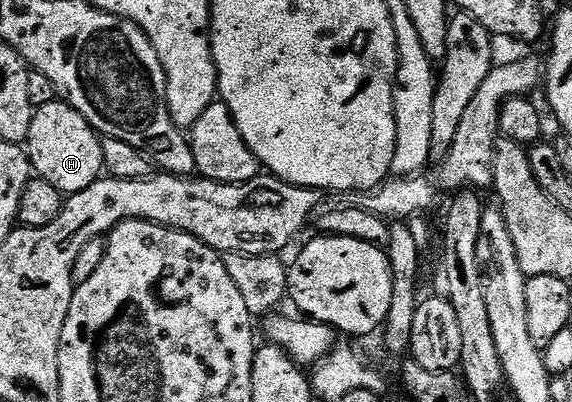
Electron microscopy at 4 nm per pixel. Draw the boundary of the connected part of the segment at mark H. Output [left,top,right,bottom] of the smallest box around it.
[27,100,103,196]

